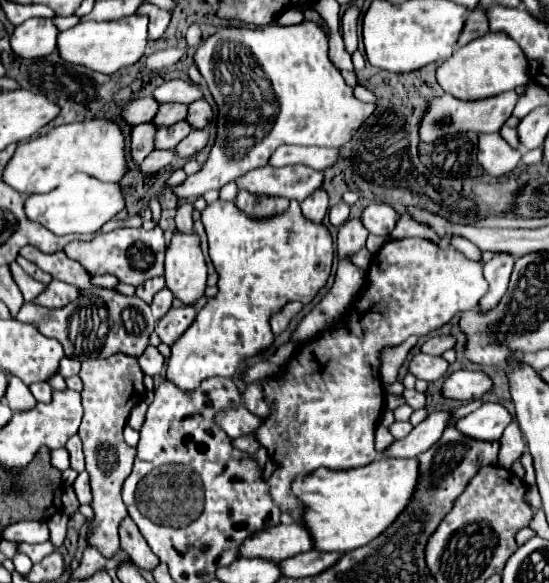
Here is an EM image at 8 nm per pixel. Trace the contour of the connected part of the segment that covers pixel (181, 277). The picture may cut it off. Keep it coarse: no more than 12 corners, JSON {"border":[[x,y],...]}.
{"border":[[174,230],[166,248],[166,286],[182,304],[206,288],[196,232]]}

